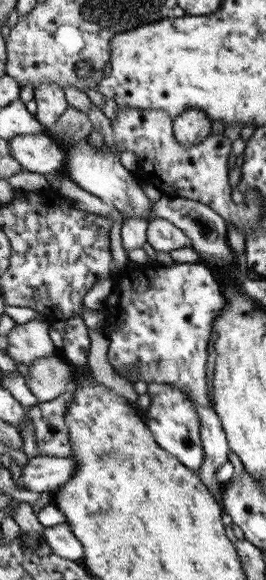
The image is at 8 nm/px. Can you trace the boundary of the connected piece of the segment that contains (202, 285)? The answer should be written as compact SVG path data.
M146 262L135 263L131 269L124 272L117 278L113 291L104 303L104 312L108 321L115 322L121 333L109 333L110 341L107 358L116 371L123 375L129 375L129 371L137 373L139 381L143 383L165 383L171 387L181 389L196 406L197 413L200 414L200 436L204 442L205 460L197 472L201 472L205 486L213 489L217 500L222 498L222 486L218 482L213 483L217 470L228 460L229 453L228 437L221 424L221 418L217 416L215 407L209 399L207 391L207 345L211 339L212 324L219 312L224 307L224 293L221 292L220 283L213 276L211 266L204 262L177 263L169 266L159 263Z

